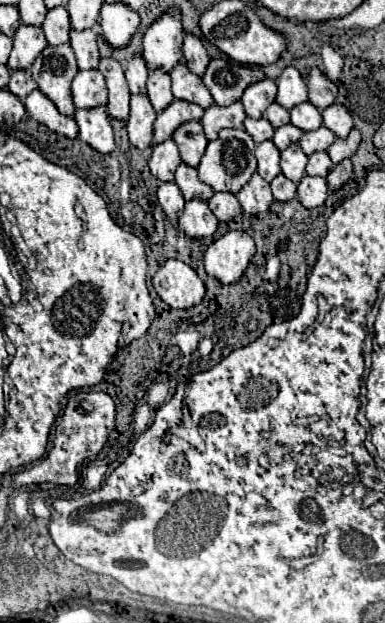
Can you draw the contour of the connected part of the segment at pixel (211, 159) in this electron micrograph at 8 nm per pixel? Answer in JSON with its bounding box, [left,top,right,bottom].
[197,128,257,194]

